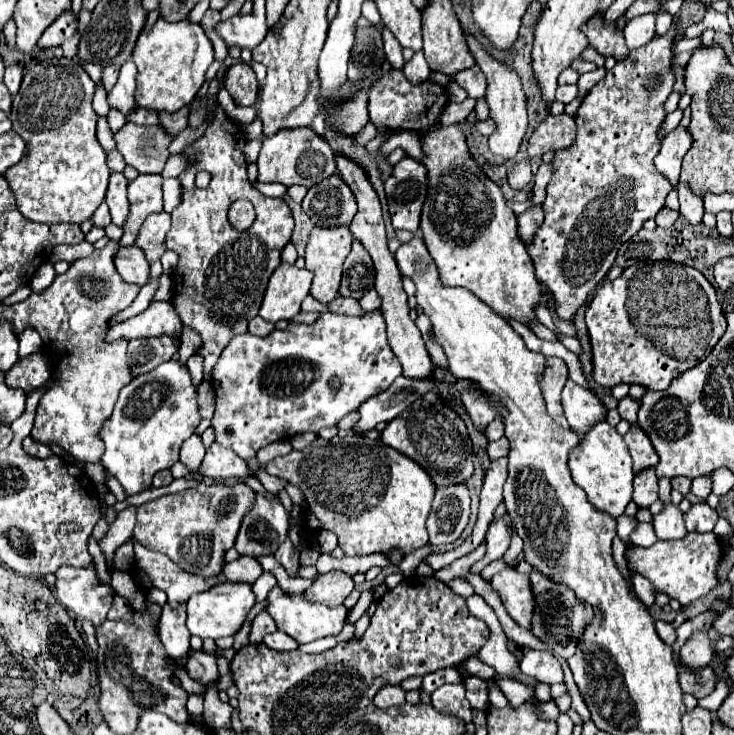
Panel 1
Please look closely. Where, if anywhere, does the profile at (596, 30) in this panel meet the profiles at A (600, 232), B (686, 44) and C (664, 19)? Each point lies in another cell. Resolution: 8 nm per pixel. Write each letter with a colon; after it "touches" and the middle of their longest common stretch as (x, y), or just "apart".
A: touches (625, 59)
B: apart
C: apart

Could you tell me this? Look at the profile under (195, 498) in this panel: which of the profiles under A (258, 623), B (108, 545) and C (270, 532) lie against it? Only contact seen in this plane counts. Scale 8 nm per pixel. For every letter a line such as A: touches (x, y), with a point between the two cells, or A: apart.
A: apart
B: touches (135, 521)
C: touches (242, 517)

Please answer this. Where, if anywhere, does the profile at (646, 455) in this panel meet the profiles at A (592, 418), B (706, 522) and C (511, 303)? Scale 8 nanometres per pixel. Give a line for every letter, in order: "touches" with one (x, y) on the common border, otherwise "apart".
A: apart
B: apart
C: apart

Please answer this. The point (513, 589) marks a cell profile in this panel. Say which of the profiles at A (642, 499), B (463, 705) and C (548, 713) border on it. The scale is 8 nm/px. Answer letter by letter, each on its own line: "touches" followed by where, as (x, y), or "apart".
A: apart
B: apart
C: apart

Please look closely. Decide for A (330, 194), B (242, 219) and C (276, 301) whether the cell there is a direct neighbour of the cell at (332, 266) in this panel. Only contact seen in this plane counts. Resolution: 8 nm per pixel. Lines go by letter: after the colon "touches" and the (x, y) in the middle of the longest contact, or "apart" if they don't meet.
A: touches (331, 227)
B: apart
C: touches (311, 280)

